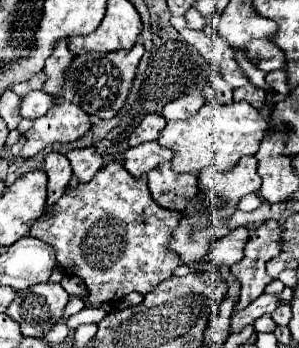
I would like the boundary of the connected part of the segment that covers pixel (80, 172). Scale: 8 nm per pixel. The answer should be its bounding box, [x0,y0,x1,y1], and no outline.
[66,148,102,182]

